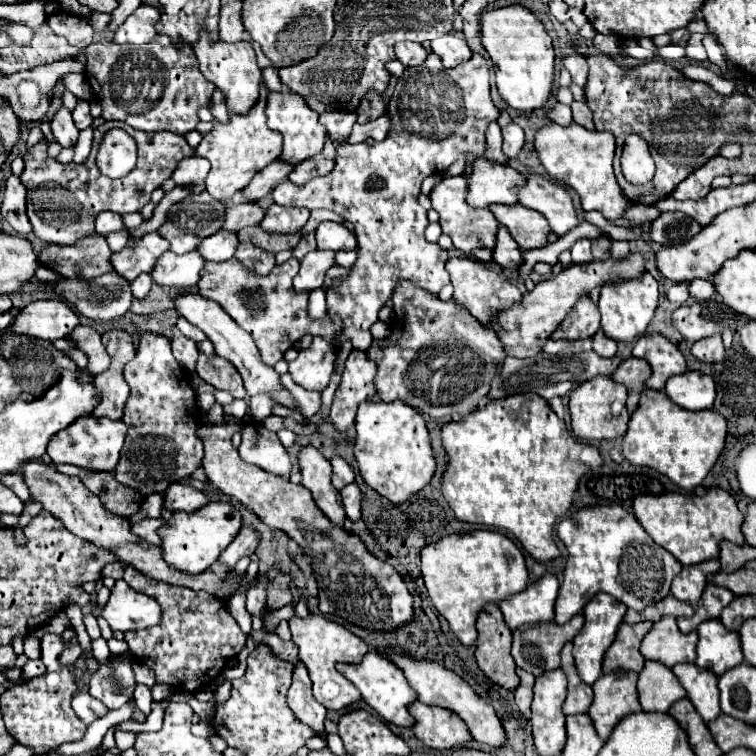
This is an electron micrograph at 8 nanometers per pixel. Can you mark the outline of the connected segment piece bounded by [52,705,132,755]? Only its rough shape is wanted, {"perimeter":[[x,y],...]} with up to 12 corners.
{"perimeter":[[132,707],[96,719],[76,743],[52,749],[64,755],[82,755],[98,747],[110,727],[132,717]]}

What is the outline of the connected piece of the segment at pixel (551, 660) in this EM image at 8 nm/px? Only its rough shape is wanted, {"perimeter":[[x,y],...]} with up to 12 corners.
{"perimeter":[[584,615],[514,629],[518,667],[542,675],[560,667],[560,649]]}

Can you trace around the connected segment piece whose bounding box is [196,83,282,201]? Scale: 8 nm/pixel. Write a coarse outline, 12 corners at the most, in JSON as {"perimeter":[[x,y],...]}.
{"perimeter":[[268,89],[246,115],[214,123],[196,155],[212,163],[206,191],[226,201],[276,161]]}

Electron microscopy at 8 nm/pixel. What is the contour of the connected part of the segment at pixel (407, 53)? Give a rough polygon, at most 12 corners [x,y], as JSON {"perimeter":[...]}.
{"perimeter":[[402,41],[396,49],[406,67],[422,65],[428,51],[420,43]]}

